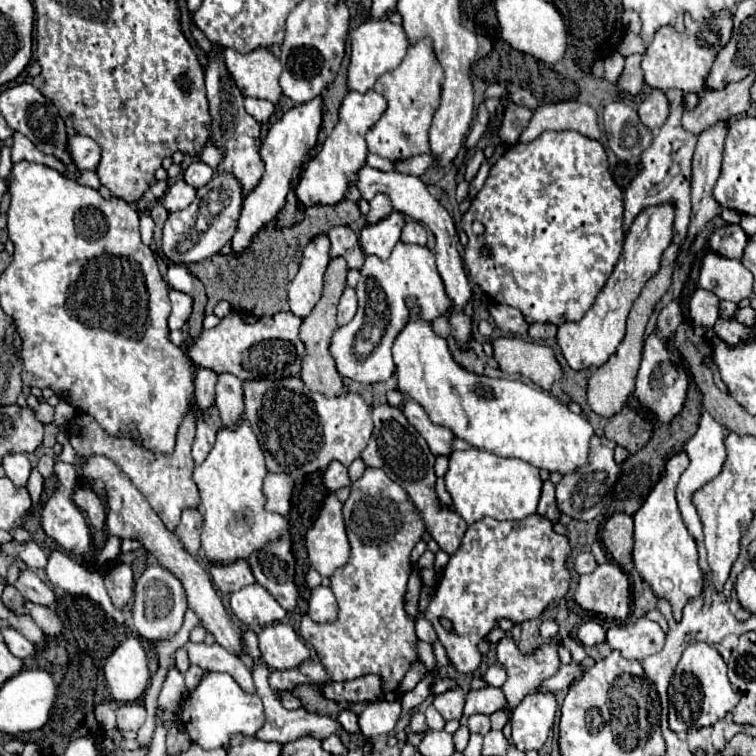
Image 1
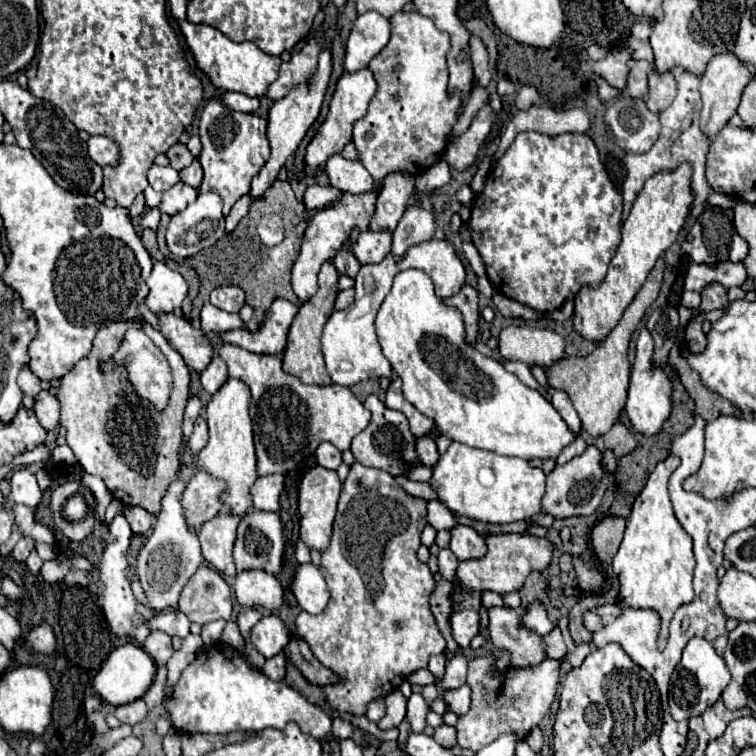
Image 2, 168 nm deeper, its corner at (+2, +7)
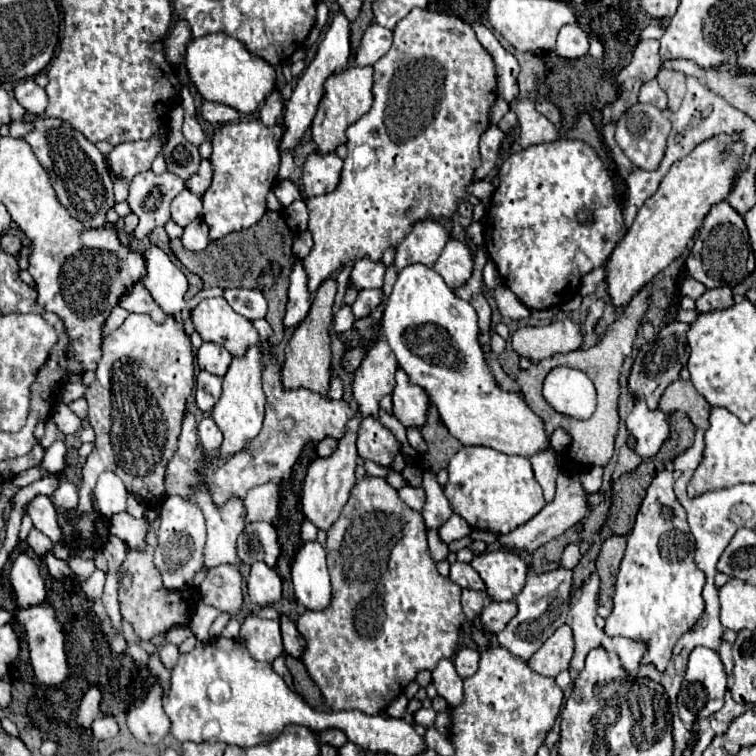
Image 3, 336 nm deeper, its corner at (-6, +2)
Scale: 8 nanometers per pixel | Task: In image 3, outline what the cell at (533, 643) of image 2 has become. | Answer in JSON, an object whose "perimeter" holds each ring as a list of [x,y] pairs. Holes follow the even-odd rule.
{"perimeter":[[[489,602],[481,612],[481,624],[489,634],[497,634],[505,628],[509,618],[517,614],[517,606],[513,602]]]}

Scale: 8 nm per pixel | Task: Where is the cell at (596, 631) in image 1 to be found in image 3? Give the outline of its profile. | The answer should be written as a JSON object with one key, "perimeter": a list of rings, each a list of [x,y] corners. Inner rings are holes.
{"perimeter":[[[661,470],[653,478],[651,486],[647,488],[647,494],[645,494],[641,508],[637,512],[635,528],[627,536],[627,550],[621,560],[617,584],[615,584],[615,596],[613,596],[615,606],[613,606],[613,612],[605,624],[607,636],[625,636],[635,642],[645,642],[645,654],[641,658],[641,664],[651,664],[659,672],[663,672],[667,668],[675,642],[687,630],[691,630],[703,614],[701,590],[705,586],[705,574],[701,574],[701,570],[697,570],[697,564],[693,560],[695,538],[691,536],[691,530],[687,526],[685,510],[673,494],[673,484],[675,484],[675,472]]]}

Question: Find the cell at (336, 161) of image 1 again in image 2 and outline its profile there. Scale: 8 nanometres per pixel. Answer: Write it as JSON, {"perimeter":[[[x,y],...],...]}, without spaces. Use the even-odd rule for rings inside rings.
{"perimeter":[[[361,69],[357,73],[343,73],[343,77],[339,79],[337,89],[333,93],[329,115],[307,147],[307,155],[305,155],[305,175],[307,177],[313,177],[317,171],[321,171],[331,155],[337,155],[343,151],[343,147],[353,137],[353,123],[359,121],[367,113],[367,105],[375,93],[377,93],[377,83],[369,69]]]}

